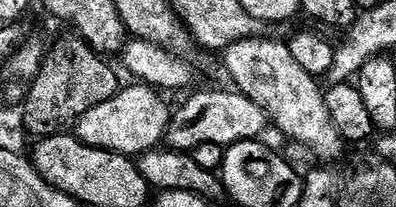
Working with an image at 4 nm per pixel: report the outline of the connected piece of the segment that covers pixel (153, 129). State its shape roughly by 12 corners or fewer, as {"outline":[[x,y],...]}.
{"outline":[[125,84],[75,122],[84,144],[133,159],[165,140],[173,110]]}

